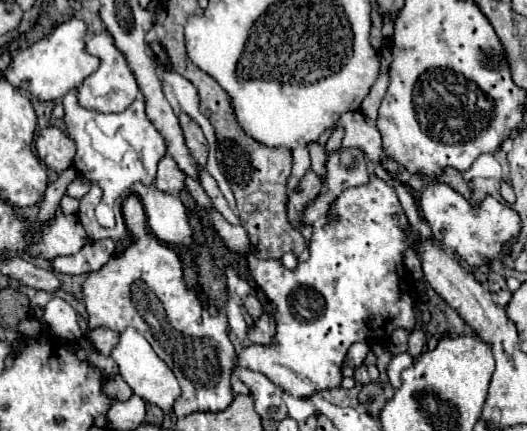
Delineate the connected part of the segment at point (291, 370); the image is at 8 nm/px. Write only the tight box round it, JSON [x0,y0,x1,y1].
[238,176,416,398]

